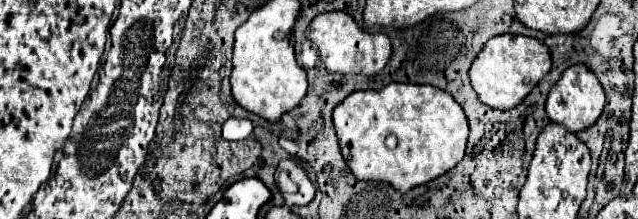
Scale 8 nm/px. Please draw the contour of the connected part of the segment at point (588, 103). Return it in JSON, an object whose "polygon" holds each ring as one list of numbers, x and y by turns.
{"polygon":[[583,63,571,65,563,71,561,79,551,87,551,91,547,95,547,103,545,103,545,111,547,111,549,119,553,123,565,125,571,133,579,133,579,131,591,127,599,119,603,107,605,107,603,87,601,87,599,79,595,77,595,73]]}

